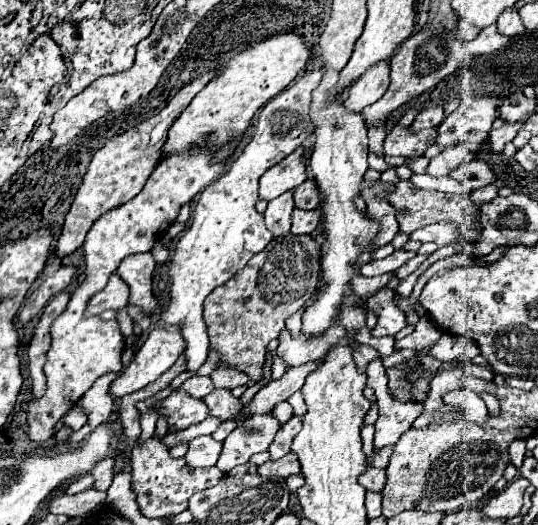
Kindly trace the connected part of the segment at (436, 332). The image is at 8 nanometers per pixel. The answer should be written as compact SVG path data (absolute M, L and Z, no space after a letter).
M423 316L423 318L417 322L417 328L415 328L409 336L405 336L405 338L401 338L401 340L395 340L394 347L395 349L413 348L413 350L431 348L431 346L439 340L441 334L443 334L443 332L437 328L437 324L435 324L433 320L429 320L429 316Z

